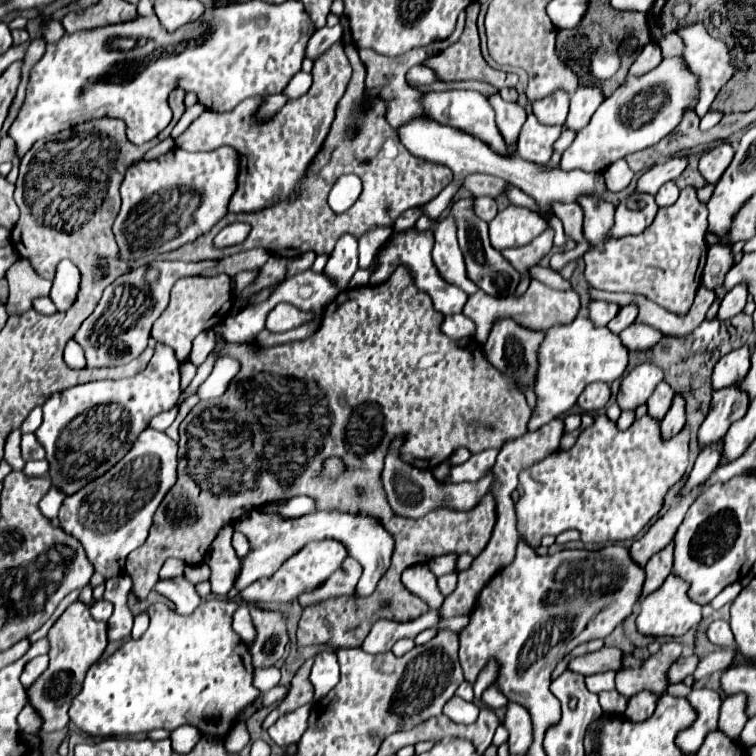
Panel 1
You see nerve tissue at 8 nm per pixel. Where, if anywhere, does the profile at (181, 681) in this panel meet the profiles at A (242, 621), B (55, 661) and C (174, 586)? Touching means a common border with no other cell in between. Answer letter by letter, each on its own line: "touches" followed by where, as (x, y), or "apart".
A: touches (234, 629)
B: touches (79, 692)
C: touches (189, 614)

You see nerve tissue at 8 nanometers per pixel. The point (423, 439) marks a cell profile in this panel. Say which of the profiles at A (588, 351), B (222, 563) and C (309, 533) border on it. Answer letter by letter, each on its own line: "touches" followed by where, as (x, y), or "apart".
A: touches (529, 420)
B: touches (215, 538)
C: touches (383, 528)

